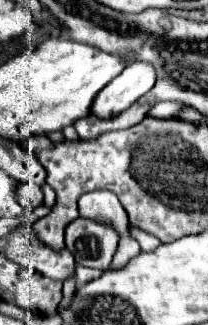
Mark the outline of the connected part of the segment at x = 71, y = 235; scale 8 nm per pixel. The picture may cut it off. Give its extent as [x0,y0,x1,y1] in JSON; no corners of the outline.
[65,216,119,270]

